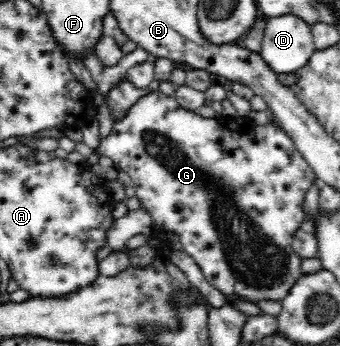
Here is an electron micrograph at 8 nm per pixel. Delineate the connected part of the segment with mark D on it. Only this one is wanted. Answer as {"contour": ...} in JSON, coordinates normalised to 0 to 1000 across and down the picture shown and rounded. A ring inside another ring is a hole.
{"contour":[[[871,46],[791,52],[759,156],[803,211],[888,197],[926,147],[918,78]]]}

